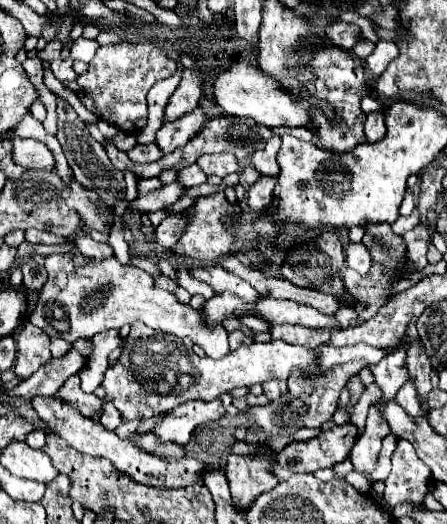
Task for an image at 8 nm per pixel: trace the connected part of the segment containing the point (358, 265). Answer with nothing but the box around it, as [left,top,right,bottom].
[345,244,371,276]

